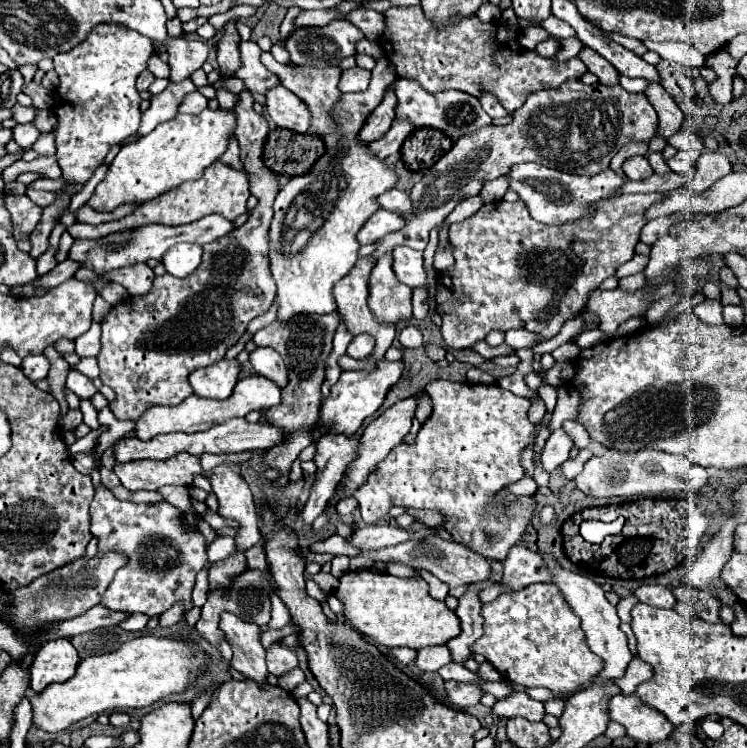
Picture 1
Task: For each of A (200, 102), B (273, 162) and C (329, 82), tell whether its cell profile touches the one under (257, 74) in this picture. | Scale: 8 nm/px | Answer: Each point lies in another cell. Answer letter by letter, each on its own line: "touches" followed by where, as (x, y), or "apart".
A: apart
B: apart
C: touches (268, 69)

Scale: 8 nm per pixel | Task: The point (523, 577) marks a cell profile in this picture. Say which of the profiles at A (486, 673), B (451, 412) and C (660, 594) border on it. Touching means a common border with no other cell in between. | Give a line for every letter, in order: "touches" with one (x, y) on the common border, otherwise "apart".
A: apart
B: touches (510, 549)
C: apart

